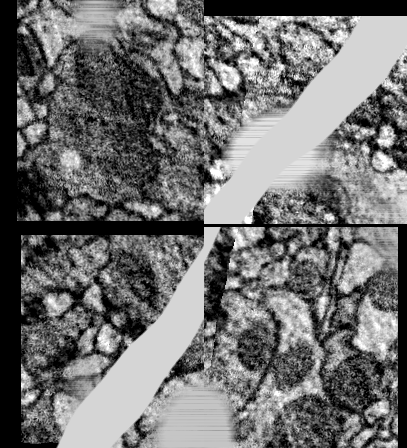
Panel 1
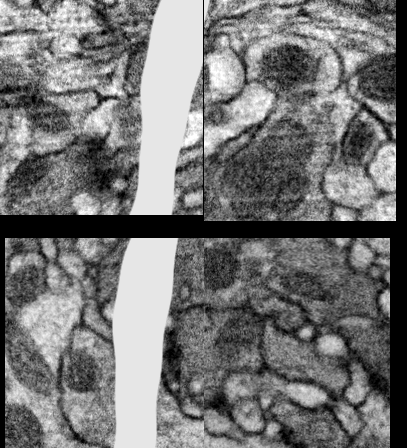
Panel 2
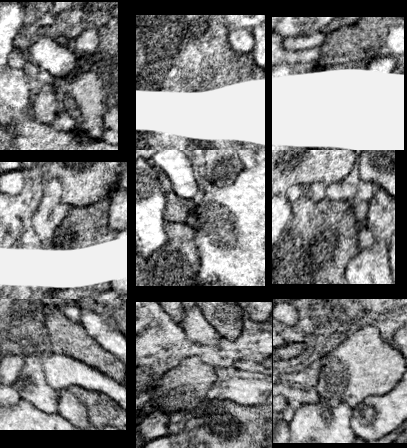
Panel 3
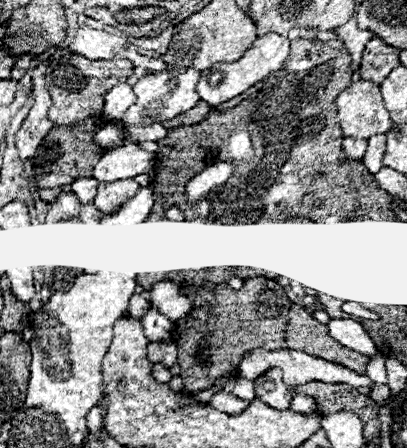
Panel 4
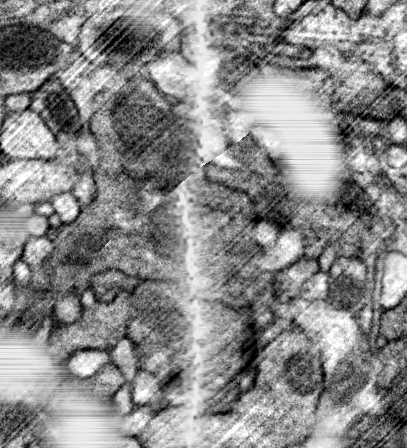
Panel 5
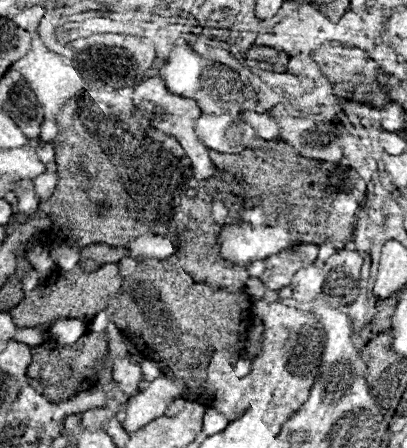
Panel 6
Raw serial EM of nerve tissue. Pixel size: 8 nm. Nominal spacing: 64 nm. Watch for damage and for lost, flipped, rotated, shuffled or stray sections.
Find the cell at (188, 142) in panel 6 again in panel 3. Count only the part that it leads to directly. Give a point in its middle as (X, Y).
(380, 415)

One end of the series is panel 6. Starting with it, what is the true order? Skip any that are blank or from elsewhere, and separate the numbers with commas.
6, 1, 5, 2, 4, 3

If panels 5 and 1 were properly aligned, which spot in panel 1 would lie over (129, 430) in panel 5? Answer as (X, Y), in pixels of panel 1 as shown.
(87, 371)

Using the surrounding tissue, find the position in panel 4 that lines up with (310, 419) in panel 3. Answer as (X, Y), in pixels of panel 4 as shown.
(154, 84)

